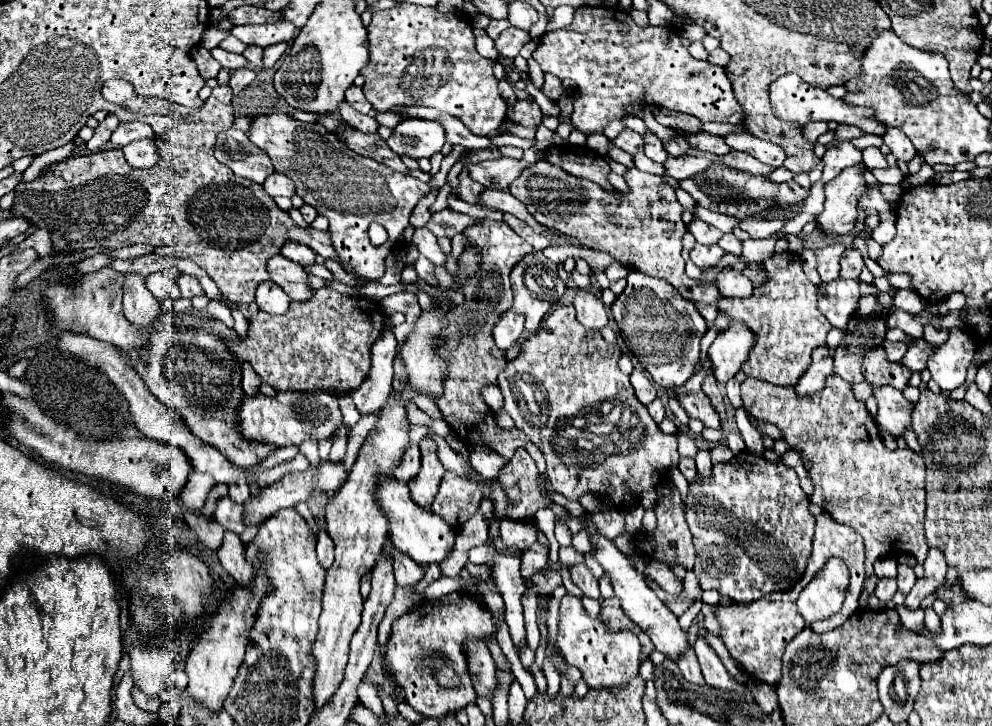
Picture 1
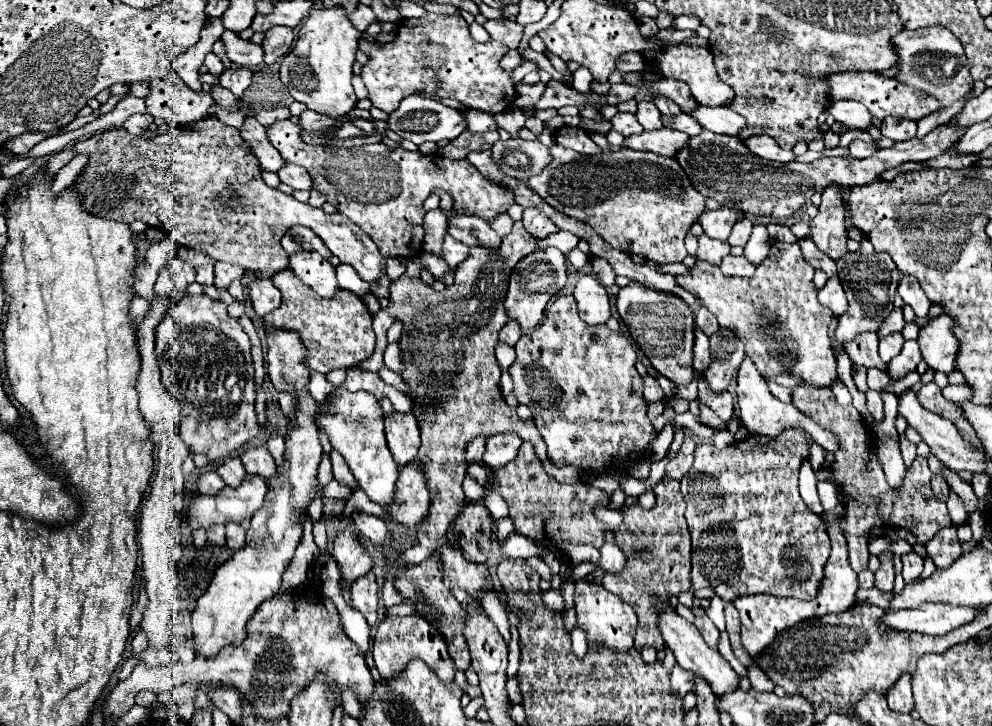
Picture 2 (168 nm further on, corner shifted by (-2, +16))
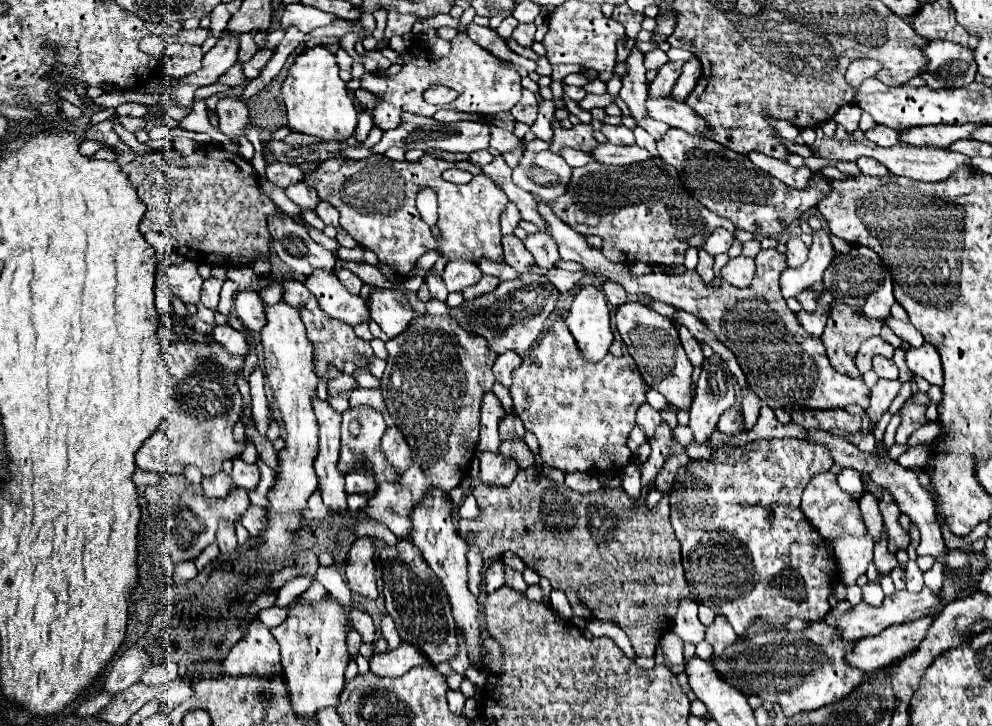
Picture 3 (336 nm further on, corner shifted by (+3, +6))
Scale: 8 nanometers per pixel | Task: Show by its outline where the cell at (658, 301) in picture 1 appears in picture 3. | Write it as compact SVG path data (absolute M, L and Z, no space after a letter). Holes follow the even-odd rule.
M626 302L624 306L618 306L614 316L616 316L616 328L618 328L630 356L634 358L636 368L642 374L644 382L648 382L650 388L664 394L666 400L672 402L678 410L688 410L688 406L692 406L692 392L690 392L692 378L690 376L692 376L694 368L688 362L684 348L680 346L680 340L676 334L676 324L670 318L646 308L640 302Z

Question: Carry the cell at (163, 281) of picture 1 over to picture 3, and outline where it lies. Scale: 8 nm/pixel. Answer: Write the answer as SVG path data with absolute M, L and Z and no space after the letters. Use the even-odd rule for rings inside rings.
M184 260L182 264L172 264L168 268L170 274L170 288L184 304L196 304L200 300L202 278L196 272L198 264L192 260Z

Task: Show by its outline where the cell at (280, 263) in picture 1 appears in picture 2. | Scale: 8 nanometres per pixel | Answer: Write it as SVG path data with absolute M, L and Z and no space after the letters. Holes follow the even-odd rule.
M297 252L297 256L289 256L289 266L293 268L295 276L309 284L319 296L333 298L339 290L335 278L335 266L321 258L315 252Z

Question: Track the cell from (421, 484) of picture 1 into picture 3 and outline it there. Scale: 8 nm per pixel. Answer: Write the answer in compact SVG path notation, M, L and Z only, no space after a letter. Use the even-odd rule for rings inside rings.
M362 536L356 538L350 552L348 552L348 568L346 568L346 576L348 576L348 584L352 592L358 592L370 600L374 600L378 596L376 590L376 564L374 564L374 546L372 536Z

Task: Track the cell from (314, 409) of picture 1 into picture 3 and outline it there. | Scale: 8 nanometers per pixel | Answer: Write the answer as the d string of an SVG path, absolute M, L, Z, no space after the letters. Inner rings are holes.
M358 458L356 468L352 472L348 472L344 478L346 478L348 494L364 494L364 496L372 498L378 488L376 474L372 474L372 466L368 466L366 458Z

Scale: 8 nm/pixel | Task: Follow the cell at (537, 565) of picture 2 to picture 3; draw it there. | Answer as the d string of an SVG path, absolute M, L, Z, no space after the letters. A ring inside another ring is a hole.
M506 568L506 584L512 586L514 590L520 590L520 592L524 592L528 588L528 584L522 578L522 572L512 570L512 568Z

